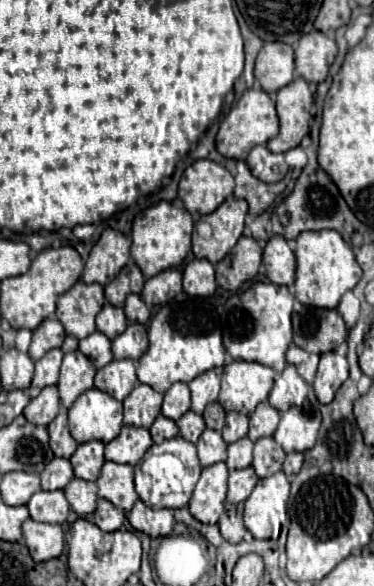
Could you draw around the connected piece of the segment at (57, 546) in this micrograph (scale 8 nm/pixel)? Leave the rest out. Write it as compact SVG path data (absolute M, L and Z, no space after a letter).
M26 519L22 523L22 533L24 533L26 547L30 555L34 557L34 561L54 559L64 549L64 533L60 525Z

